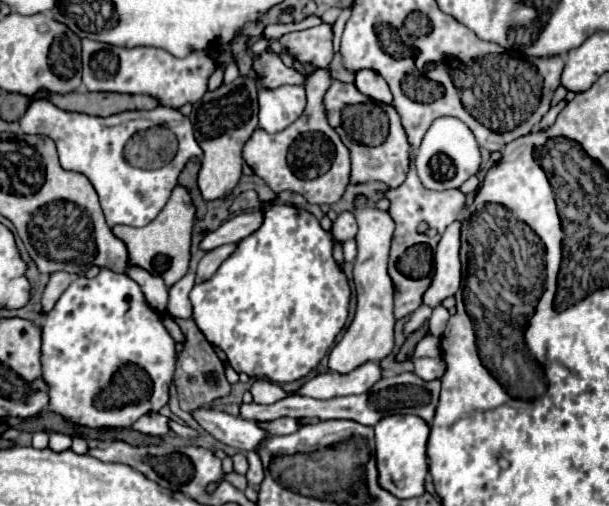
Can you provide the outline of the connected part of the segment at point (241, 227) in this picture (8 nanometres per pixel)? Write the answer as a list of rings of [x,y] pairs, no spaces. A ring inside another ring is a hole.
[[[259,210],[235,214],[227,222],[223,222],[217,230],[207,232],[205,238],[199,242],[199,248],[209,252],[223,244],[237,244],[239,240],[243,240],[251,232],[255,232],[255,228],[259,228],[259,220],[263,220],[263,214]]]

